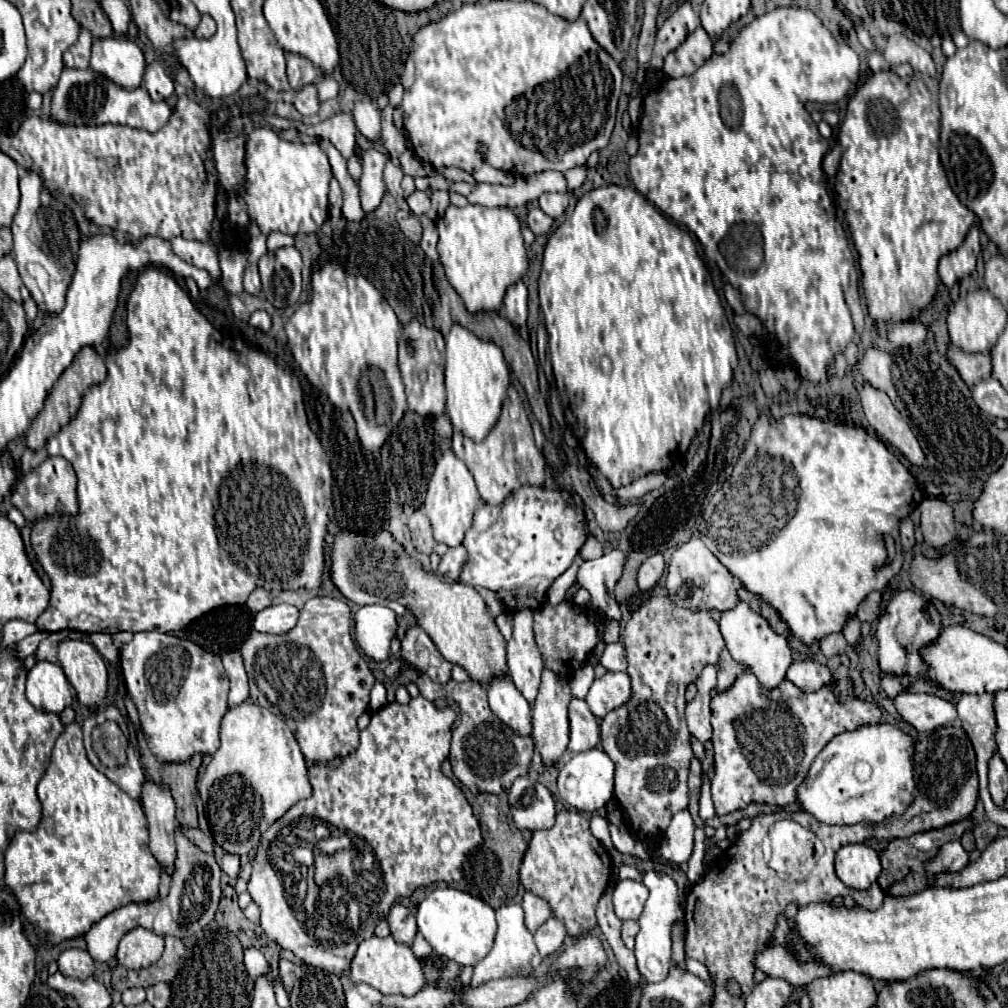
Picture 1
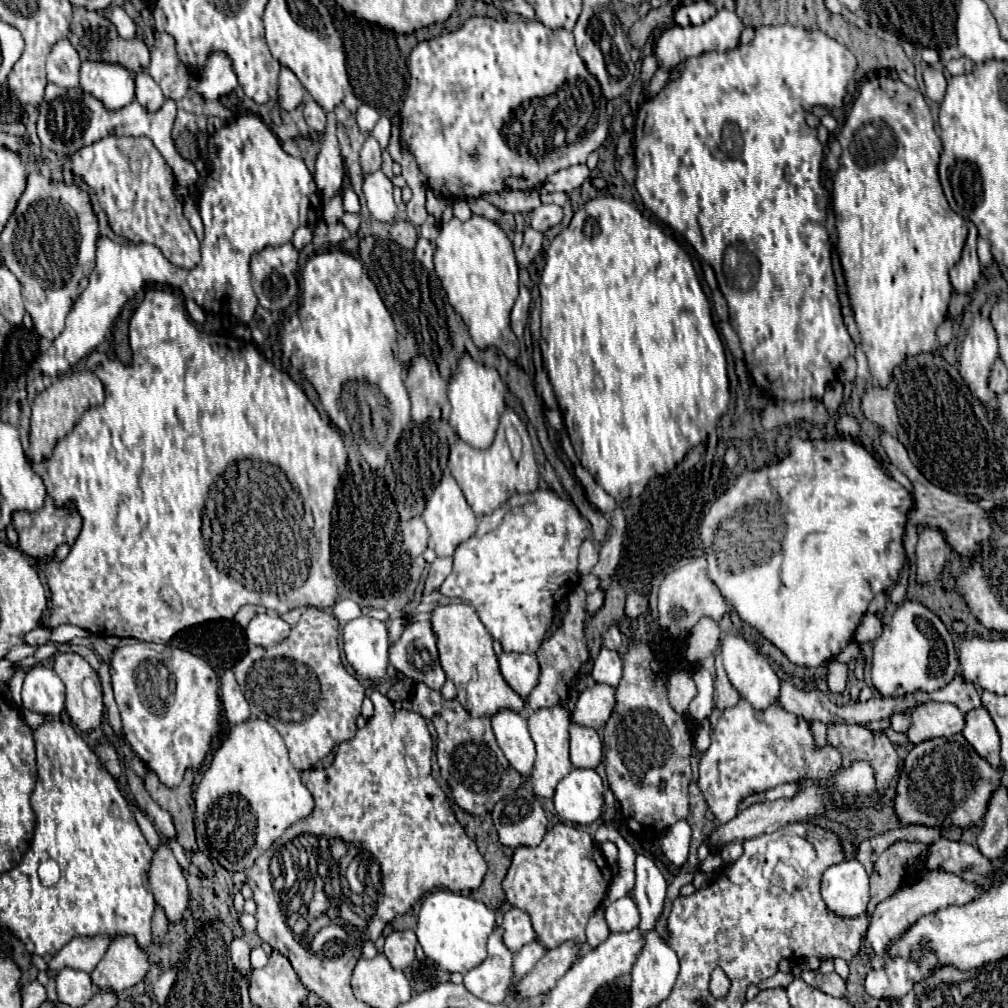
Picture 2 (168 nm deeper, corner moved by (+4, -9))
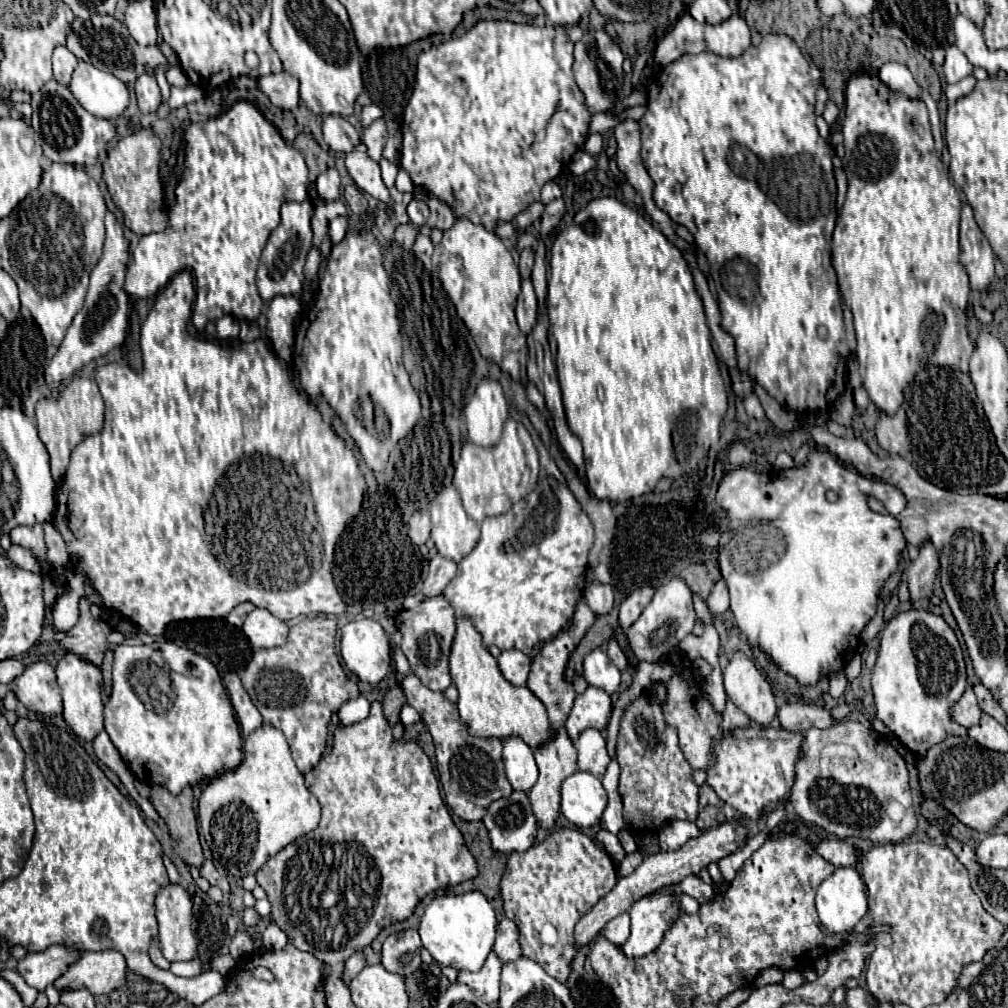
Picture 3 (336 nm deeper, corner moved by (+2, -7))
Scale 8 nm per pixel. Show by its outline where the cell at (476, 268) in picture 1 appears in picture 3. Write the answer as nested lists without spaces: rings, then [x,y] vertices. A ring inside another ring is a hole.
[[[458,218],[452,228],[444,230],[440,244],[434,248],[432,262],[480,354],[492,358],[502,372],[526,384],[526,336],[518,330],[514,316],[516,298],[520,294],[520,272],[506,244],[482,224]]]

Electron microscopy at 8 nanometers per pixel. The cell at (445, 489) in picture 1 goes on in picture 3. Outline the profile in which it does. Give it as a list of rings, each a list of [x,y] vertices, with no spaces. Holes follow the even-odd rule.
[[[446,486],[432,502],[432,540],[436,550],[454,562],[460,562],[478,542],[480,526],[466,514],[460,494],[454,486]]]

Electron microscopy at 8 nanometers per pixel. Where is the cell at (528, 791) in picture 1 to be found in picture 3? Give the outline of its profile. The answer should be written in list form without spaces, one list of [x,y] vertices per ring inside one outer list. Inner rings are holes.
[[[514,790],[508,798],[490,804],[484,824],[488,828],[492,848],[504,854],[526,852],[536,842],[538,820],[526,792]]]

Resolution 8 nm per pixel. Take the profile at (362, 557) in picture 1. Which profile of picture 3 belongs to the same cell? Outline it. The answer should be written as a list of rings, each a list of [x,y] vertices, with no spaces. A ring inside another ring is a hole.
[[[466,616],[456,620],[456,636],[450,650],[450,674],[454,686],[460,692],[460,718],[468,726],[470,734],[484,738],[522,736],[530,748],[538,746],[538,742],[546,742],[546,734],[550,734],[550,722],[542,702],[534,698],[528,688],[516,688],[502,676],[496,658],[482,644],[482,634]]]

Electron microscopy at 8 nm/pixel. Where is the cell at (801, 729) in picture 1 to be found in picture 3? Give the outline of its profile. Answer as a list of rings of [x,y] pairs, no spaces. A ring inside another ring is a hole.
[[[752,724],[748,728],[734,728],[730,744],[730,776],[712,774],[712,770],[708,770],[710,774],[706,774],[706,782],[712,786],[718,798],[730,804],[740,816],[748,820],[766,816],[778,810],[778,806],[792,794],[802,742],[802,732],[788,732],[780,726],[762,728],[758,724]]]

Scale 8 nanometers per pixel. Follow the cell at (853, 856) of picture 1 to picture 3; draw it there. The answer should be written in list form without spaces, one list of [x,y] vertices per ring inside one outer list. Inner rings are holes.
[[[846,866],[834,870],[816,890],[816,910],[820,918],[820,926],[830,934],[846,934],[866,916],[868,912],[868,890],[866,884],[856,870],[856,866]]]

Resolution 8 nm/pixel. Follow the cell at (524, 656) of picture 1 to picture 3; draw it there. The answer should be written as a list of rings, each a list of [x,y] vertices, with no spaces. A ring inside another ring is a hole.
[[[504,650],[498,658],[498,666],[500,672],[504,674],[504,678],[514,684],[514,686],[524,686],[530,674],[530,656],[526,656],[520,650]]]

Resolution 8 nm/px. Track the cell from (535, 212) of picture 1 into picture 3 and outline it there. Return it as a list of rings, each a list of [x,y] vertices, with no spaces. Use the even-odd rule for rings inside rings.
[[[524,248],[520,252],[520,274],[522,274],[522,278],[530,278],[532,266],[534,266],[534,250],[532,248]]]

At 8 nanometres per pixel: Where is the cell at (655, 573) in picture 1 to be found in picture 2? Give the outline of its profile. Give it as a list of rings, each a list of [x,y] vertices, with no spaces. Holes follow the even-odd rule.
[[[638,592],[628,594],[628,598],[626,598],[626,616],[628,618],[638,618],[640,614],[644,614],[646,606],[648,606],[648,594],[646,596],[640,596]]]

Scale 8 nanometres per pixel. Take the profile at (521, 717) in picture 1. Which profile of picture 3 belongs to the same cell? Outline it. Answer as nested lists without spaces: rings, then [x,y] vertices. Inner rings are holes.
[[[520,736],[504,738],[502,746],[504,746],[502,760],[512,788],[528,792],[538,780],[538,766],[536,766],[532,748]]]

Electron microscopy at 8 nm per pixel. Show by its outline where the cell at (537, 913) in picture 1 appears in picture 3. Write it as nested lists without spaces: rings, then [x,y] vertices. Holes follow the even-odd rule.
[[[502,918],[498,922],[498,934],[494,942],[494,952],[502,958],[502,962],[514,962],[522,956],[520,948],[520,930],[518,924],[510,918]]]

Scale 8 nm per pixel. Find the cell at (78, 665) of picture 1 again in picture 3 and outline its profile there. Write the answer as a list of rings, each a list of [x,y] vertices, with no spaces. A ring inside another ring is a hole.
[[[64,654],[56,666],[58,684],[62,690],[64,700],[64,720],[72,728],[74,734],[78,734],[84,740],[94,740],[98,732],[104,728],[104,704],[102,704],[102,672],[92,662],[76,656],[76,654]]]

